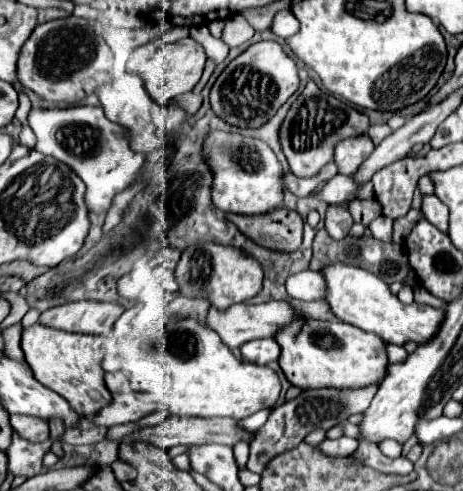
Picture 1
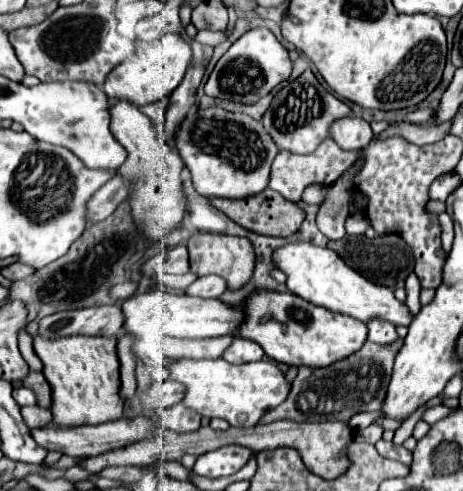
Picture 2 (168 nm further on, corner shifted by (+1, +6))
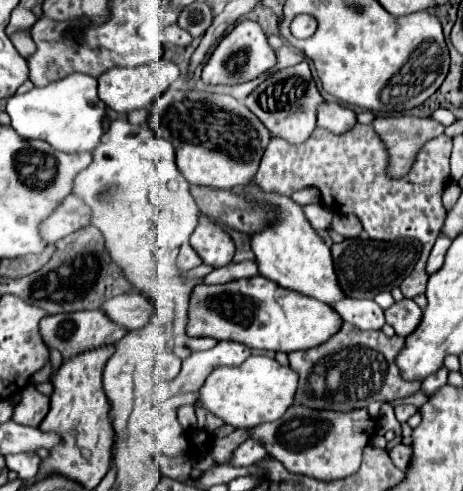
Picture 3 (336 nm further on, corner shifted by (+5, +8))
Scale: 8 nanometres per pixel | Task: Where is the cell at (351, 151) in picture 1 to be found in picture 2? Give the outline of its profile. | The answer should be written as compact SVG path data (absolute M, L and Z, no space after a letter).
M348 116L340 118L330 126L330 138L342 148L342 150L360 150L368 146L368 142L374 138L372 128L366 120Z

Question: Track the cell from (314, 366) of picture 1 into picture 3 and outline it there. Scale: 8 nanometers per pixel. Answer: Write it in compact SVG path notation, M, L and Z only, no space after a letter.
M264 276L240 278L218 286L196 284L190 292L186 336L212 336L242 342L256 350L294 352L324 344L340 330L342 318L324 302L272 284Z

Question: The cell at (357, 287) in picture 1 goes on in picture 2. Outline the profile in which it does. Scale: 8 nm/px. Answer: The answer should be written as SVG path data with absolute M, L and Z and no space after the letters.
M290 242L274 250L274 264L288 276L286 286L292 294L316 306L328 308L330 312L346 314L360 322L368 322L368 318L384 318L392 322L396 328L408 326L408 322L412 322L414 318L408 306L396 300L392 288L368 282L368 278L356 274L356 270L350 270L350 266L330 248L320 248L310 242Z

